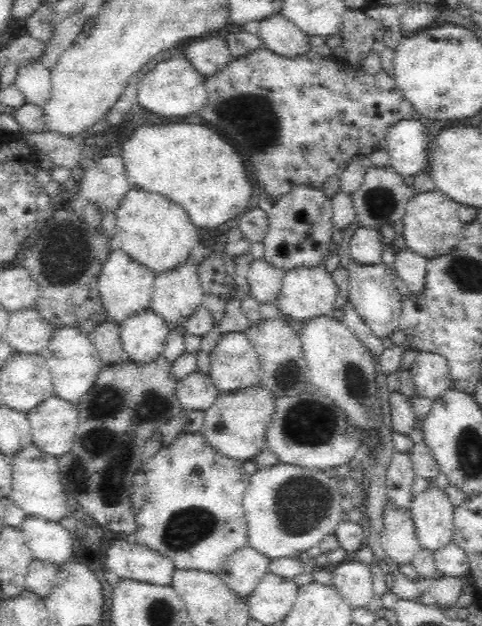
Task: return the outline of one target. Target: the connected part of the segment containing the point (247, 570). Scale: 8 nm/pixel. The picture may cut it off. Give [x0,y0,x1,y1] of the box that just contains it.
[217,545,270,599]

